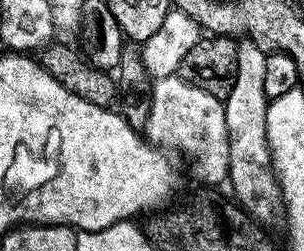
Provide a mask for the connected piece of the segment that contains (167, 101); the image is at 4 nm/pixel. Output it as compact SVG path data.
M177 74L158 78L152 83L150 119L143 131L146 139L160 144L166 151L178 150L189 157L189 166L201 182L217 186L229 177L229 137L222 99L187 84Z

